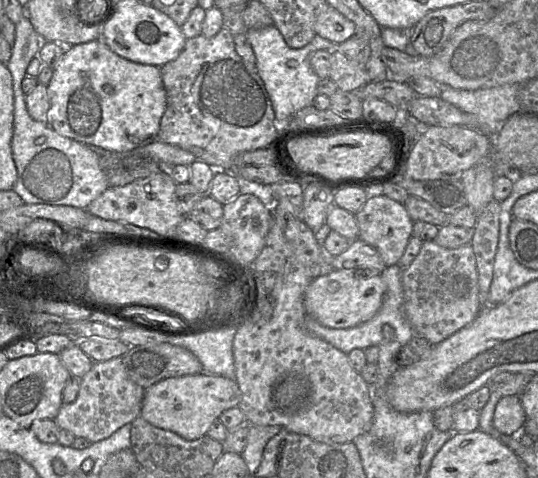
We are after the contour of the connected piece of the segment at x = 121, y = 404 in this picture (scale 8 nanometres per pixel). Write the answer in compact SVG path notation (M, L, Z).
M122 357L94 362L80 379L77 398L70 404L63 404L54 420L59 429L68 430L75 437L83 437L90 443L99 442L140 416L144 391L128 378Z

